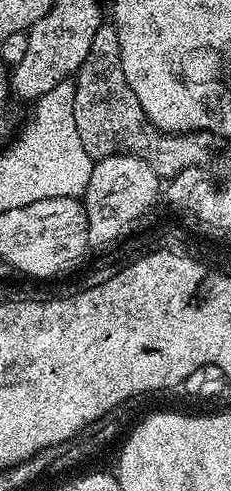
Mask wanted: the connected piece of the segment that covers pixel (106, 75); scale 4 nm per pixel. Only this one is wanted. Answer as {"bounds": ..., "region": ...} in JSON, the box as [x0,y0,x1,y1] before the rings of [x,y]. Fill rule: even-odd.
{"bounds":[73,24,210,180],"region":[[[103,24],[99,32],[95,32],[87,60],[83,60],[73,78],[73,87],[75,128],[79,132],[79,140],[83,140],[83,148],[87,148],[94,160],[112,154],[130,154],[146,162],[161,180],[168,180],[179,172],[200,167],[205,164],[201,162],[208,160],[210,135],[204,132],[166,134],[164,130],[151,124],[151,120],[147,120],[147,112],[143,112],[139,100],[135,100],[135,92],[131,92],[131,84],[127,84],[127,76],[123,76],[116,26]]]}

